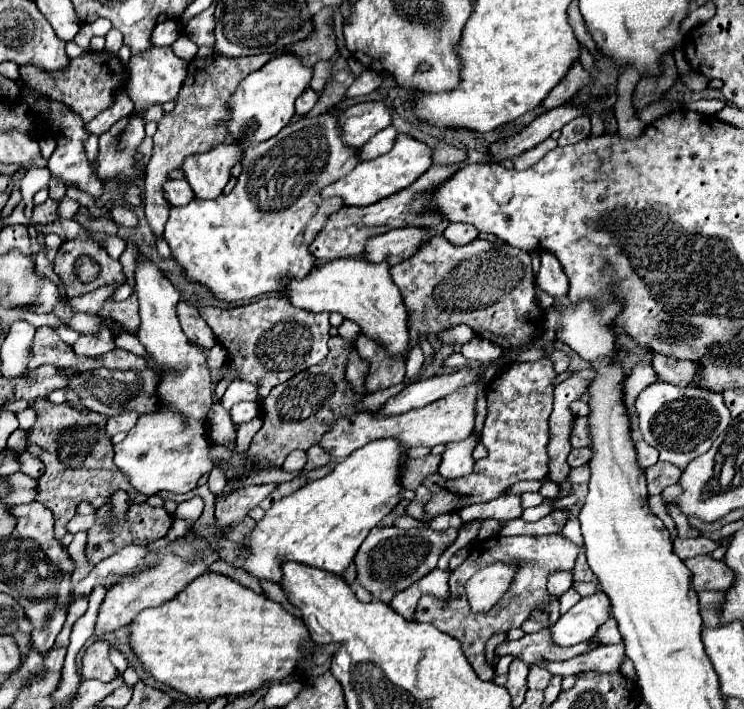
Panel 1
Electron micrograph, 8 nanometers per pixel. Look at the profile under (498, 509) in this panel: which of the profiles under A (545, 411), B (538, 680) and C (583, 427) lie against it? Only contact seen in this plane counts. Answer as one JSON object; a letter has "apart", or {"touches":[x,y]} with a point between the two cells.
{"A":{"touches":[480,503]},"B":"apart","C":"apart"}

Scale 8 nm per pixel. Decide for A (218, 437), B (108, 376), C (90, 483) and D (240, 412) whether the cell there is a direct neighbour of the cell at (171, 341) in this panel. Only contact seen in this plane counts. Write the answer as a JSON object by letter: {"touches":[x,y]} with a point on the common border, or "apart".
{"A":{"touches":[206,426]},"B":{"touches":[154,392]},"C":{"touches":[125,474]},"D":"apart"}

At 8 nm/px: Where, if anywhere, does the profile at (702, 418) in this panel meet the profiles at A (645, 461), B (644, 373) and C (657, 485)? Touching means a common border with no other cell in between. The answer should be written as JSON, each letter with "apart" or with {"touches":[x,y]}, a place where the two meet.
{"A":{"touches":[650,445]},"B":{"touches":[636,398]},"C":{"touches":[671,464]}}

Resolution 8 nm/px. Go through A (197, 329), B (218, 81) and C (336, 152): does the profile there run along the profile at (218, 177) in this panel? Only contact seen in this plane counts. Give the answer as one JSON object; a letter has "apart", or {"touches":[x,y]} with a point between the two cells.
{"A":"apart","B":{"touches":[200,154]},"C":{"touches":[209,199]}}

